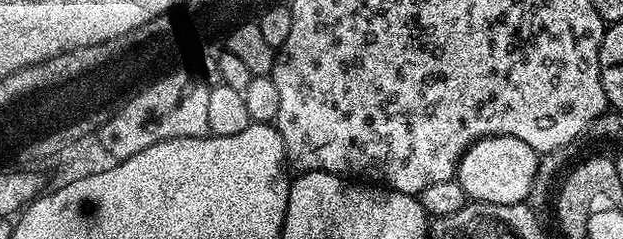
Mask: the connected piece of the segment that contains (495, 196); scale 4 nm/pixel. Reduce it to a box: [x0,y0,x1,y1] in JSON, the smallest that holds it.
[457,136,540,204]

